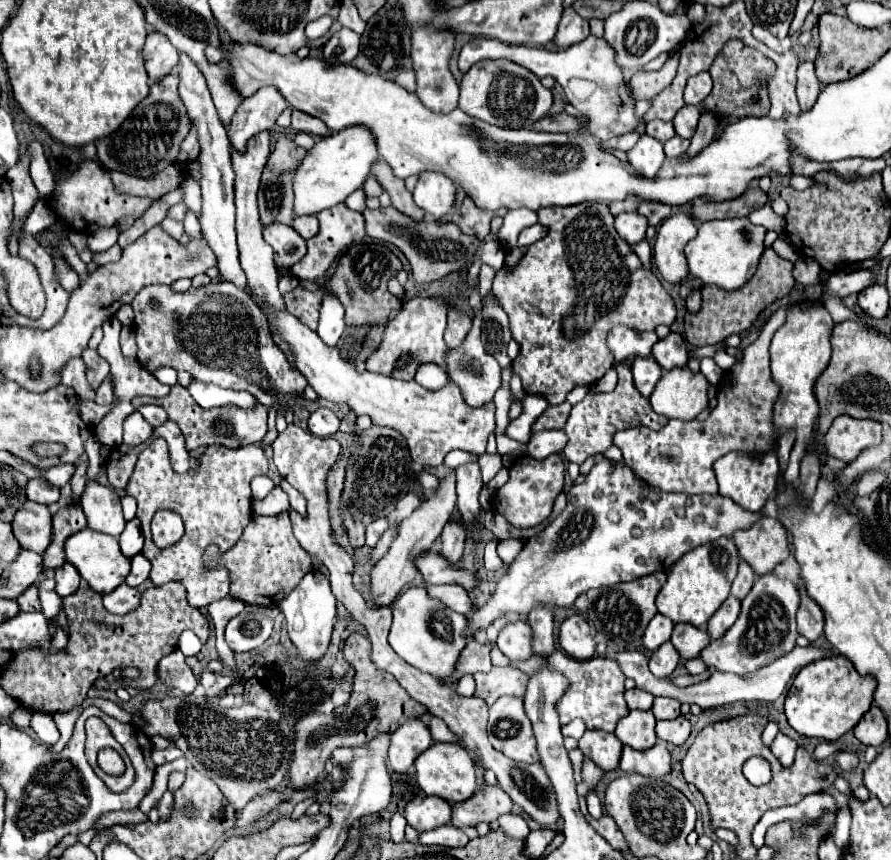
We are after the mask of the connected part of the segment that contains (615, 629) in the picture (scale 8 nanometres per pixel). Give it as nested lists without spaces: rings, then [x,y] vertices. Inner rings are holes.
[[[653,572],[633,582],[589,590],[587,592],[589,624],[609,642],[633,642],[635,638],[641,638],[649,620],[657,614],[655,596],[665,584],[665,580],[667,580],[665,572]]]

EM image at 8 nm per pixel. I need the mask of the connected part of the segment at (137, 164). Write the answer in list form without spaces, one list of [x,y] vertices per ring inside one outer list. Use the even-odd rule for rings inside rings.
[[[169,74],[151,86],[149,96],[139,102],[129,118],[109,136],[95,142],[97,158],[107,170],[119,170],[133,176],[153,176],[167,164],[173,164],[179,154],[179,144],[189,134],[185,108],[177,96],[177,76]]]

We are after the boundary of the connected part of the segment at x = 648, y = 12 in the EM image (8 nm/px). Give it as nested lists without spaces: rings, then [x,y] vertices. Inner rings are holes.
[[[629,2],[629,4],[623,6],[621,12],[615,12],[615,14],[611,14],[605,20],[605,34],[603,34],[603,38],[607,40],[609,46],[613,46],[617,66],[621,66],[623,70],[639,70],[647,62],[651,62],[653,58],[657,58],[659,54],[671,52],[675,46],[679,46],[681,40],[685,40],[689,26],[691,26],[691,22],[689,22],[689,18],[685,14],[683,16],[675,14],[671,18],[671,16],[663,14],[661,8],[655,6],[655,4],[649,4],[649,2]],[[633,26],[639,28],[639,36],[637,36],[635,48],[629,48],[627,46],[627,34],[629,34],[629,30]]]

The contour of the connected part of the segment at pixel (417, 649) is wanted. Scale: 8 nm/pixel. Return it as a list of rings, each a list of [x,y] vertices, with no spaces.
[[[411,586],[403,594],[397,596],[397,600],[391,604],[391,610],[393,610],[393,624],[391,624],[391,632],[389,632],[391,648],[407,664],[411,664],[431,676],[437,676],[439,680],[449,676],[449,672],[453,672],[453,668],[455,668],[457,656],[465,648],[465,640],[461,640],[461,628],[453,628],[451,640],[439,638],[431,632],[431,628],[429,628],[431,614],[437,610],[445,610],[445,606],[439,600],[431,598],[427,594],[425,586]]]

